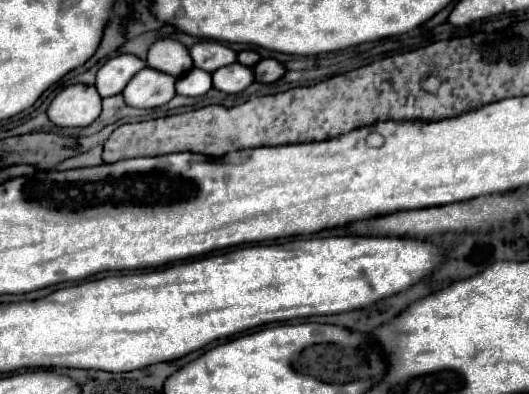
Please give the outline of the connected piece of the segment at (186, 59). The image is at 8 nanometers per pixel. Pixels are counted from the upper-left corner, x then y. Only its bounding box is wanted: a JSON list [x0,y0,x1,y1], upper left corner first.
[146,40,192,76]

